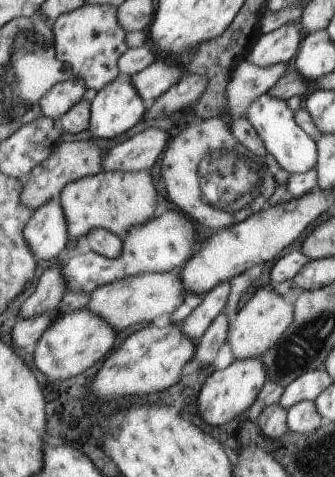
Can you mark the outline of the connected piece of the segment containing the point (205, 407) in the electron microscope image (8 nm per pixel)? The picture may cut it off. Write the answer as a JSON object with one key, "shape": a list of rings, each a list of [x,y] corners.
{"shape":[[[261,358],[235,359],[225,369],[216,371],[201,390],[201,415],[205,415],[205,423],[219,427],[247,411],[256,401],[267,377],[268,371]]]}

